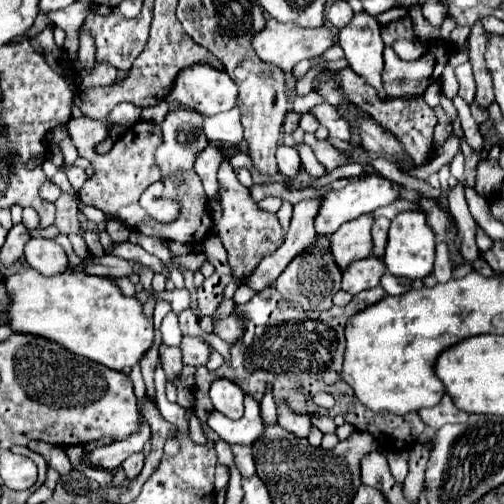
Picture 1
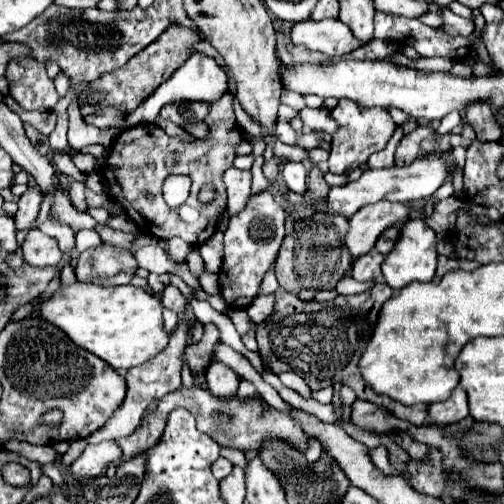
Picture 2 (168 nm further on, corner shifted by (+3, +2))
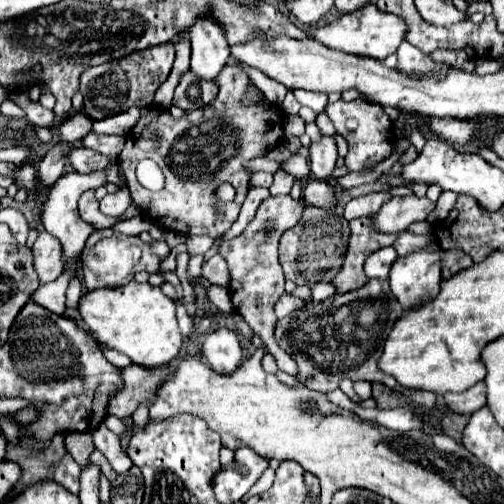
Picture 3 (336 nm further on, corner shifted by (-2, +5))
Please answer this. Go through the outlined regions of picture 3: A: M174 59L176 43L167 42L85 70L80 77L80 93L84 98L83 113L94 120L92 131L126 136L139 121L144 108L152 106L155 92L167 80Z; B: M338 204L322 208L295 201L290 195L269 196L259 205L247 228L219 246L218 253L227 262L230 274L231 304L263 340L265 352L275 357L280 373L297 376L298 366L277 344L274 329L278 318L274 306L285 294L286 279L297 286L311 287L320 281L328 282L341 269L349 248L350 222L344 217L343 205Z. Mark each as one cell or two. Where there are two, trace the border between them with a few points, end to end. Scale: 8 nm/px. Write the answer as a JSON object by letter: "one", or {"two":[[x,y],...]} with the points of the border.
{"A":{"two":[[144,107],[133,105],[113,115],[94,120]]},"B":{"two":[[305,203],[301,216],[281,235],[277,245],[277,257],[286,278]]}}

